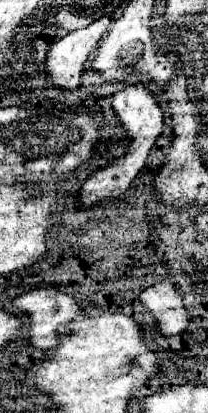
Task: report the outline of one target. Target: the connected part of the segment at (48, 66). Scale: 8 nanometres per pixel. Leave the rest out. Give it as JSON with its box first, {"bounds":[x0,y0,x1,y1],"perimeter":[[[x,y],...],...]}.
{"bounds":[45,17,111,89],"perimeter":[[[101,17],[97,21],[93,21],[89,27],[83,27],[83,29],[77,29],[77,31],[71,31],[67,33],[63,39],[59,39],[57,43],[51,45],[47,57],[45,57],[45,73],[47,73],[47,85],[49,87],[61,87],[61,89],[75,89],[81,81],[81,75],[83,75],[82,86],[90,86],[98,84],[101,81],[101,74],[94,72],[91,69],[85,69],[85,63],[89,59],[89,53],[95,49],[97,41],[101,39],[101,35],[108,31],[108,26],[111,25],[111,17]]]}

